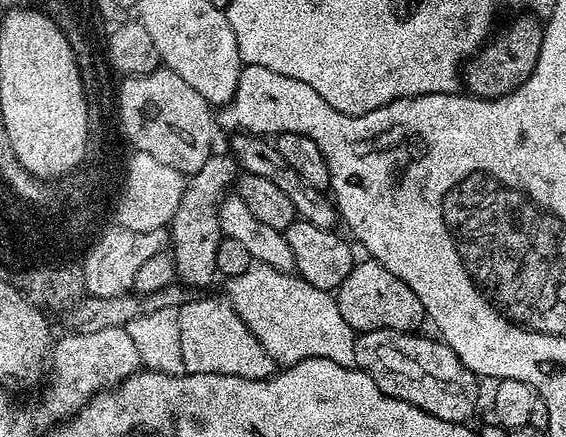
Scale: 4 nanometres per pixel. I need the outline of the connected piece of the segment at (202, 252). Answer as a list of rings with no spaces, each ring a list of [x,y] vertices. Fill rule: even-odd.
[[[213,154],[201,166],[201,170],[190,173],[186,181],[177,214],[173,214],[169,225],[170,243],[175,248],[173,259],[176,277],[183,284],[196,290],[203,287],[217,276],[218,246],[224,235],[219,225],[219,202],[228,191],[227,184],[234,185],[241,168],[234,156],[230,154]]]

